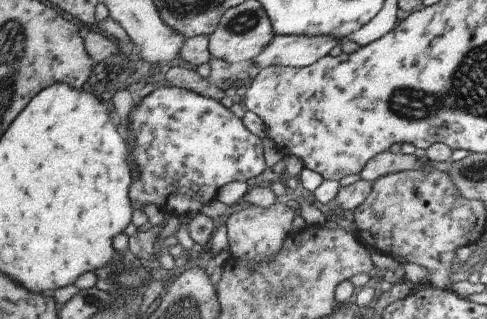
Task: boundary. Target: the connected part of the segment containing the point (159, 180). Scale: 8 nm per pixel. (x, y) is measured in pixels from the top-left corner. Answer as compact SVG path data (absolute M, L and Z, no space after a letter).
M170 85L155 90L147 89L142 94L142 99L141 103L134 106L131 111L131 134L135 136L137 145L135 146L135 150L129 150L129 166L131 166L131 168L137 166L137 168L139 168L139 176L141 176L141 178L135 178L131 186L131 202L133 202L135 210L142 211L145 206L154 204L161 209L162 212L166 209L169 214L175 216L187 216L187 214L193 214L193 212L199 214L199 210L201 210L203 206L207 206L209 202L215 200L215 194L217 194L217 190L219 190L221 186L231 182L246 182L249 178L255 178L266 171L266 166L262 159L262 140L257 138L257 136L253 136L251 132L248 132L247 128L243 126L241 119L236 118L231 113L231 110L223 108L223 106L213 98L201 96L201 94L197 94L197 92L190 89Z

